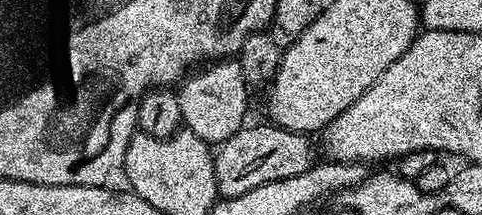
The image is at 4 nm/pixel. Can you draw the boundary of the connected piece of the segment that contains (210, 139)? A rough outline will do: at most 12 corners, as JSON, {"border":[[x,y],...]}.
{"border":[[218,60],[177,91],[182,126],[221,144],[247,121],[241,61]]}

